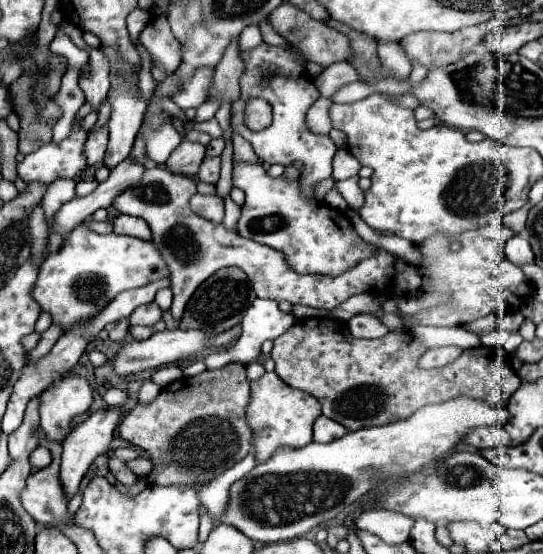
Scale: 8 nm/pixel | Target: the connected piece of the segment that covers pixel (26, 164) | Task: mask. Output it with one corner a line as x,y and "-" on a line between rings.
80,124
72,126
72,134
62,142
48,142
36,152
28,154
24,162
18,164
18,176
26,184
50,184
58,176
78,178
80,170
86,168
86,158
82,154
88,134
80,130

